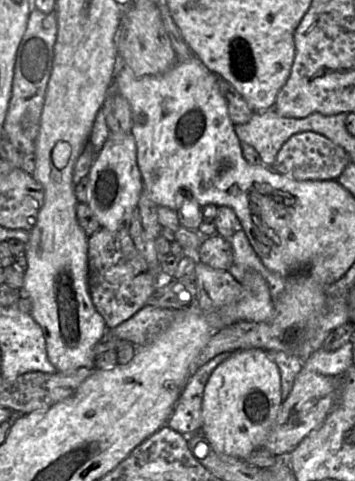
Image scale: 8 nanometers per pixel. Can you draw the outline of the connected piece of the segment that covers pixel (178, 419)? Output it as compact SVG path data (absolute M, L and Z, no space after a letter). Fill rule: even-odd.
M233 352L216 355L193 373L169 418L167 425L184 436L196 433L202 426L202 399L205 386L214 369Z

